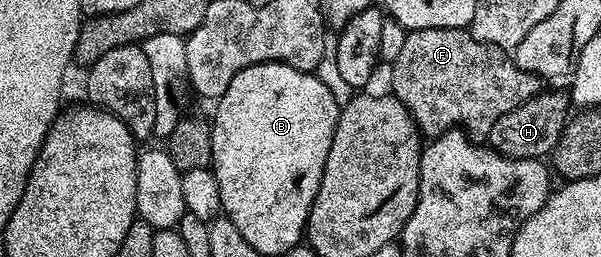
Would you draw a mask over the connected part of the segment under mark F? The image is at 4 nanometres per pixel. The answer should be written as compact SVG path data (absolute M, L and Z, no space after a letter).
M427 29L406 32L403 48L391 63L391 69L393 74L390 75L389 81L393 84L392 96L398 97L404 103L409 114L413 116L413 122L429 139L446 133L448 129L461 123L457 121L465 121L464 128L470 134L488 134L493 121L499 119L499 115L507 115L507 111L515 111L515 107L527 103L527 99L536 96L543 89L542 78L519 68L508 52L479 43L465 29Z

